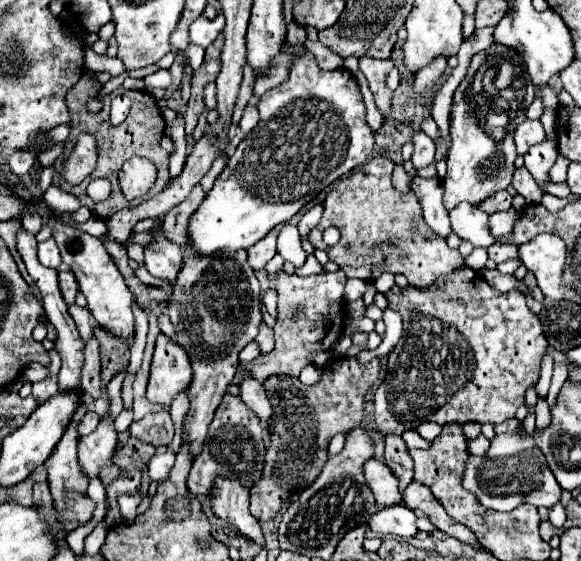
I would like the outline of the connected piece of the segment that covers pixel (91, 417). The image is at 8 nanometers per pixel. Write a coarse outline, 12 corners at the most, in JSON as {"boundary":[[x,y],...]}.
{"boundary":[[86,412],[78,424],[78,436],[86,436],[96,430],[100,416]]}

